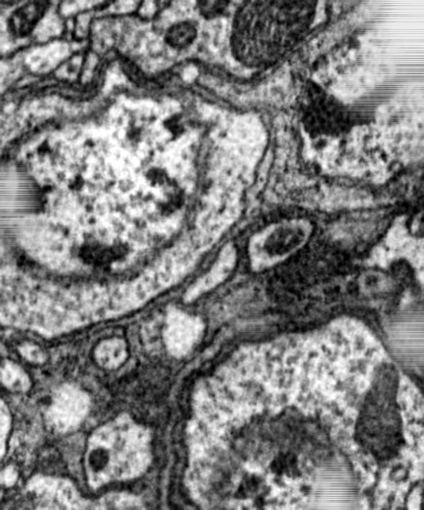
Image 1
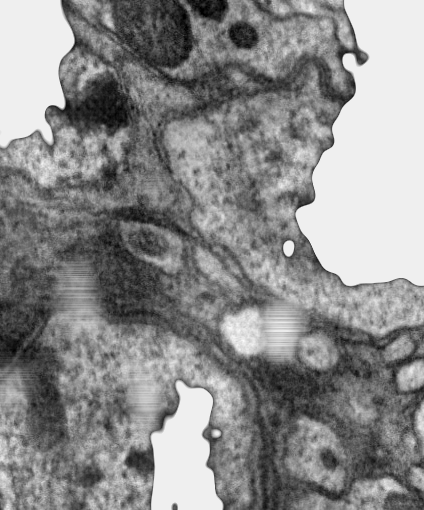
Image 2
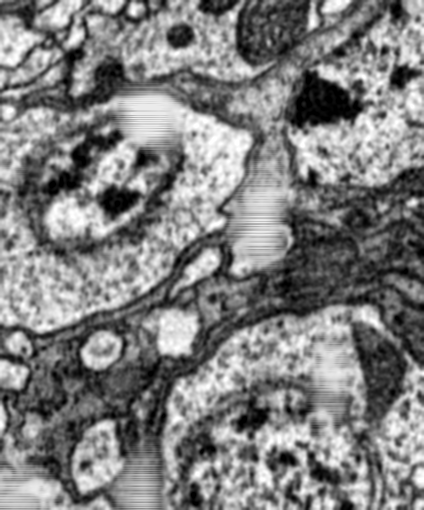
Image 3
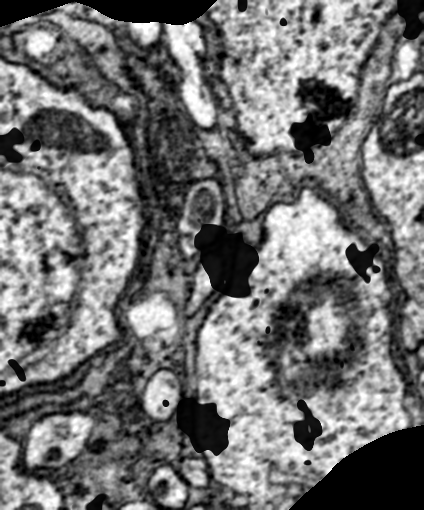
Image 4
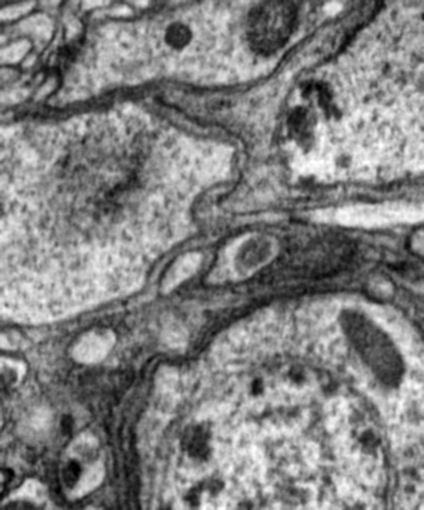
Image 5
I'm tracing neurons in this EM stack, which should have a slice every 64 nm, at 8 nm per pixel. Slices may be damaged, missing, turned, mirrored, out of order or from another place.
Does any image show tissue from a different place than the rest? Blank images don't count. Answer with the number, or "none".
none

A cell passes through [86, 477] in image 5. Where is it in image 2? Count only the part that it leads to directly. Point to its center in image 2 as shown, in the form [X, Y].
[314, 455]

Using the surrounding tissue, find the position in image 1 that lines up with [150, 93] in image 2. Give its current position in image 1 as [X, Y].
[273, 93]

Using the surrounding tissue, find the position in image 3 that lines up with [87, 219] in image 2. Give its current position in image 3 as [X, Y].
[336, 219]

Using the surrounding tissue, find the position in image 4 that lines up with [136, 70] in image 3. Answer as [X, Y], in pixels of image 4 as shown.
[411, 266]

